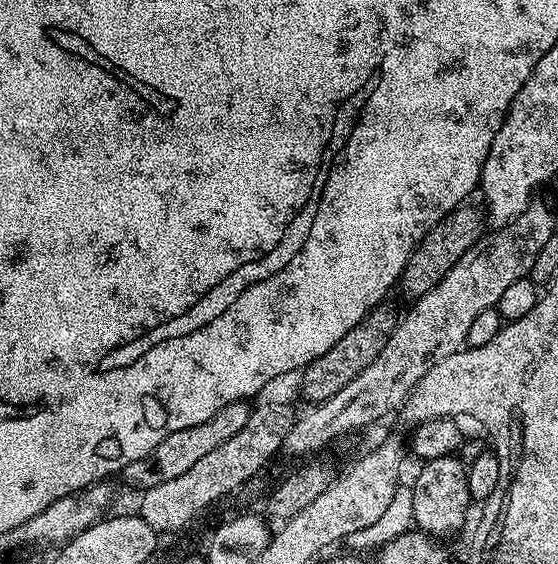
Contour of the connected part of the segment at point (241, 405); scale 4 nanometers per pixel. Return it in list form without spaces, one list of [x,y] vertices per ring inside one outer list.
[[[245,401],[223,405],[223,409],[219,409],[215,417],[203,421],[203,425],[191,425],[191,429],[179,429],[179,433],[171,433],[163,437],[163,441],[159,441],[159,445],[155,445],[155,449],[151,449],[147,457],[139,461],[131,461],[131,465],[124,467],[119,472],[120,478],[125,478],[126,485],[134,487],[134,492],[140,493],[180,477],[183,473],[187,473],[187,469],[194,467],[202,457],[207,457],[207,453],[231,441],[231,437],[235,437],[235,433],[239,433],[239,429],[247,425],[250,410],[250,404]]]

